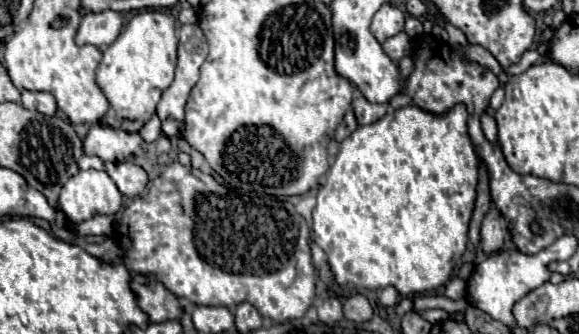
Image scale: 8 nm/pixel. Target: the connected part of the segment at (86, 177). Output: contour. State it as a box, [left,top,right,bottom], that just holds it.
[60,170,122,226]

